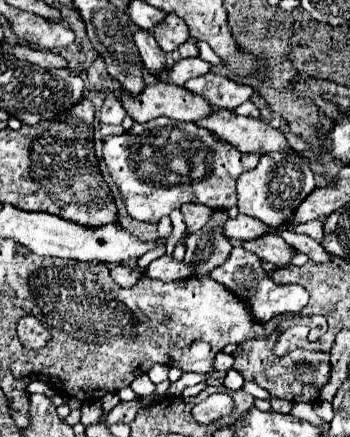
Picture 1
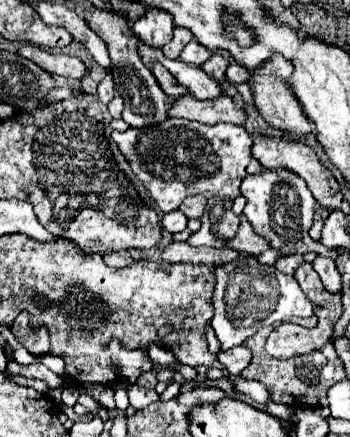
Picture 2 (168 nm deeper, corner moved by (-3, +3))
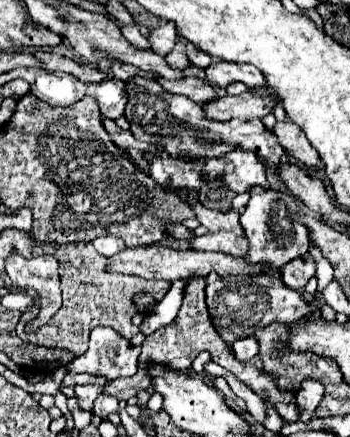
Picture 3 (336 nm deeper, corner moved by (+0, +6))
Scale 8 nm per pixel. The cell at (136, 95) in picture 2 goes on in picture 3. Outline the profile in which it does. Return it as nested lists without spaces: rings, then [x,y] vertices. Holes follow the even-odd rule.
[[[134,76],[126,82],[126,120],[130,122],[130,130],[138,140],[144,140],[154,146],[164,146],[168,154],[192,154],[192,156],[222,156],[234,146],[242,146],[244,150],[254,150],[260,160],[268,160],[268,164],[278,166],[280,158],[284,156],[284,148],[280,146],[278,138],[256,118],[256,120],[226,120],[216,122],[208,120],[202,114],[202,108],[188,100],[186,96],[174,96],[166,92],[154,78]]]

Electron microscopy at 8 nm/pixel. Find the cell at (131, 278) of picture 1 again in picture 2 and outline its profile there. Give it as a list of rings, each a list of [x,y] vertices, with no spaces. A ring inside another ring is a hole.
[[[119,249],[119,251],[113,251],[113,253],[105,253],[103,259],[105,259],[105,265],[115,267],[115,269],[123,269],[123,267],[127,267],[133,261],[133,257],[129,255],[127,249]]]

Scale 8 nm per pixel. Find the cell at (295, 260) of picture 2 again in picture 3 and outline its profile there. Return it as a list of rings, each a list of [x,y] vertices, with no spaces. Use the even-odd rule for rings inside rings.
[[[304,254],[282,266],[282,280],[294,290],[304,290],[304,286],[314,276],[314,272],[316,272],[314,260],[308,254]]]

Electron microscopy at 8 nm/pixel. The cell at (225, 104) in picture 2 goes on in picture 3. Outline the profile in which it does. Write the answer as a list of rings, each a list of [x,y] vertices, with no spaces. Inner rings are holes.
[[[244,92],[240,96],[224,96],[216,98],[212,102],[202,104],[202,110],[206,118],[210,120],[254,120],[266,116],[274,106],[272,98],[258,98],[252,92]]]

